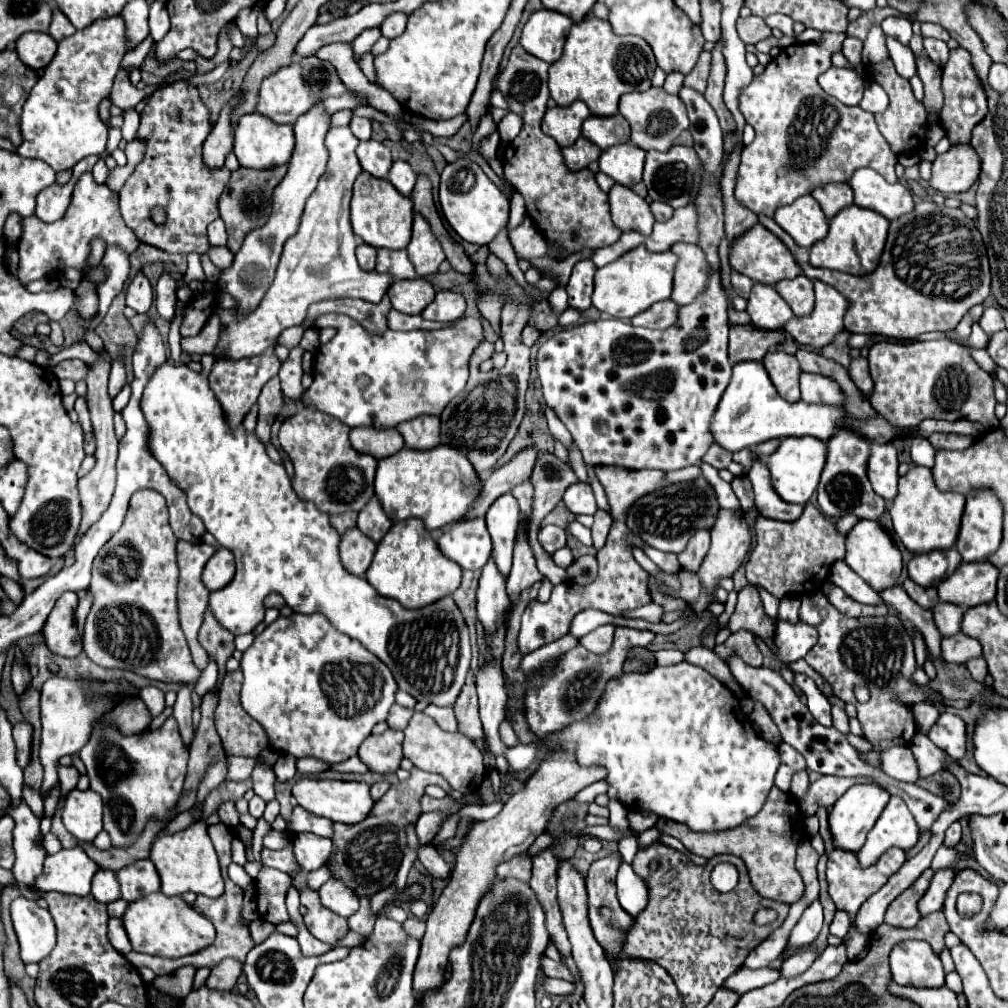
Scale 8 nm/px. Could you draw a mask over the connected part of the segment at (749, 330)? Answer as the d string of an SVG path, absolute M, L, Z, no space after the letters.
M730 323L730 363L742 363L742 361L762 361L766 351L772 345L782 343L780 331L762 331L754 325L736 325Z

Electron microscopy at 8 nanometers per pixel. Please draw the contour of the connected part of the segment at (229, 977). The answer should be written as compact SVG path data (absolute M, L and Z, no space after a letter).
M228 957L220 961L212 971L216 973L210 973L208 985L216 985L218 989L232 989L236 985L236 979L242 975L242 965L240 961Z

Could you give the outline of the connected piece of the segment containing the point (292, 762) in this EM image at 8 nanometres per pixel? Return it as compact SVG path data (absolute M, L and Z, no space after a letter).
M282 755L282 761L276 765L276 775L282 779L292 779L296 775L296 759L290 755Z

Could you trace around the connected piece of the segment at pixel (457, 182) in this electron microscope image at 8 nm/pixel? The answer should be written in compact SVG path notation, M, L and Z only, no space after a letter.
M458 159L448 163L440 173L440 207L450 227L468 243L488 245L508 223L508 199L486 177L478 163Z

